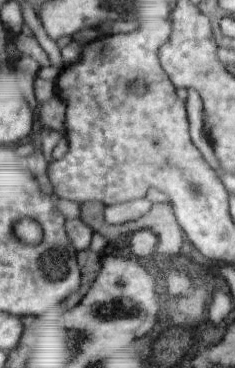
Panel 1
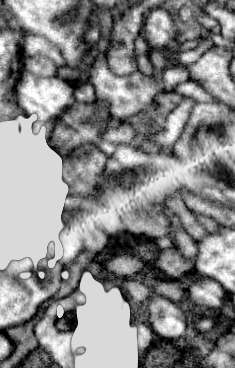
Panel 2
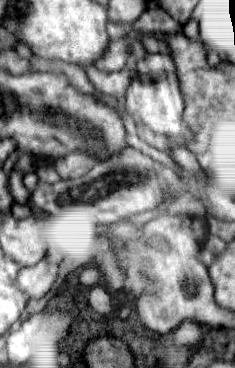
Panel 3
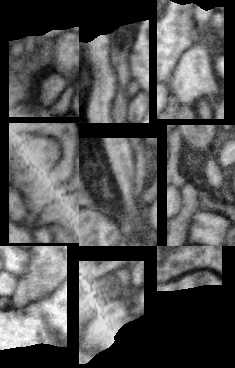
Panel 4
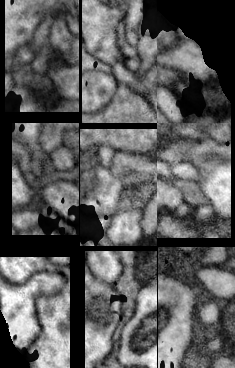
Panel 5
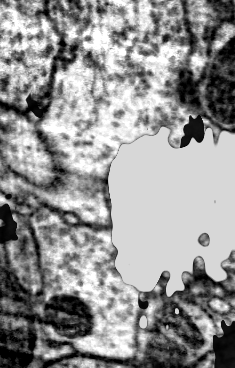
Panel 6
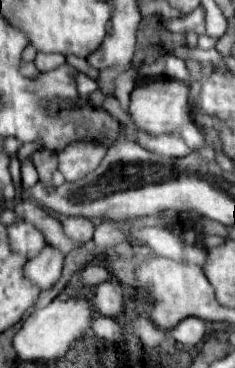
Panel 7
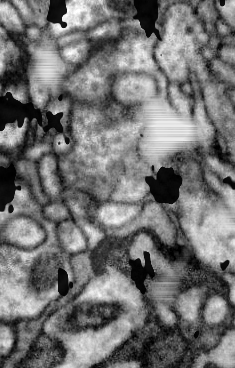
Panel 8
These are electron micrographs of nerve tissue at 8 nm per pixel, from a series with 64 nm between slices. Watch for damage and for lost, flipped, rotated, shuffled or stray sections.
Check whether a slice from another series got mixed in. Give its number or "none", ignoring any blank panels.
6

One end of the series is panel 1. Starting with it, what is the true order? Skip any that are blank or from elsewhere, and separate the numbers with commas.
1, 8, 5, 2, 4, 7, 3

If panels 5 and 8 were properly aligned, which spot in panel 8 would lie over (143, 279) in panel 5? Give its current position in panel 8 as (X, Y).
(92, 272)

